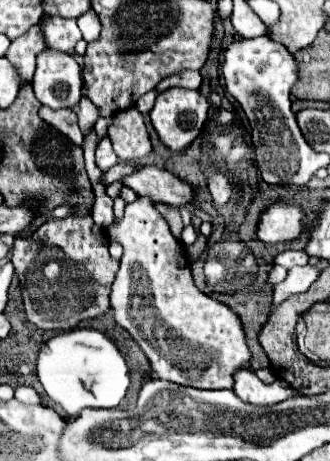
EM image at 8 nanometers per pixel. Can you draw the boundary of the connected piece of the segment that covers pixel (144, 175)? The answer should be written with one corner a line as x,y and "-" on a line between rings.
153,164
137,166
129,178
123,178
123,186
129,186
137,196
147,196
153,202
165,202
171,206
193,202
193,188
187,182

